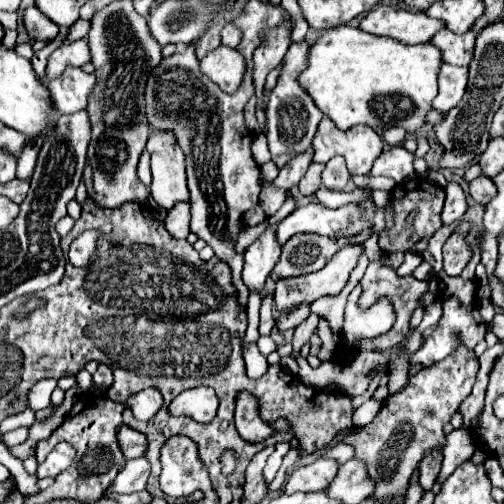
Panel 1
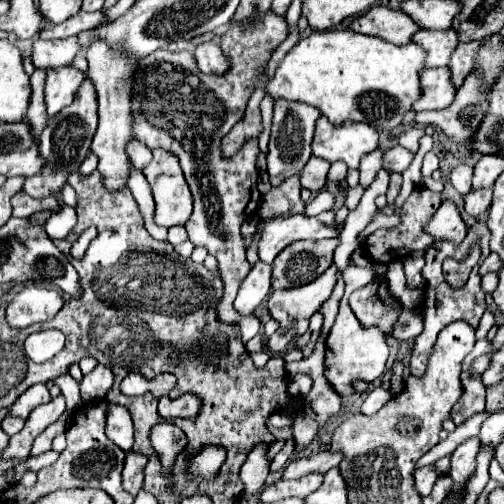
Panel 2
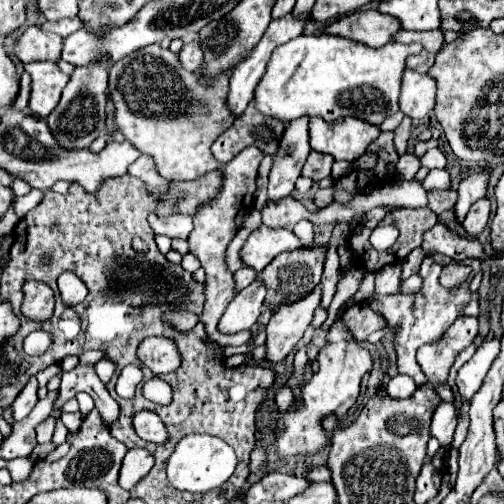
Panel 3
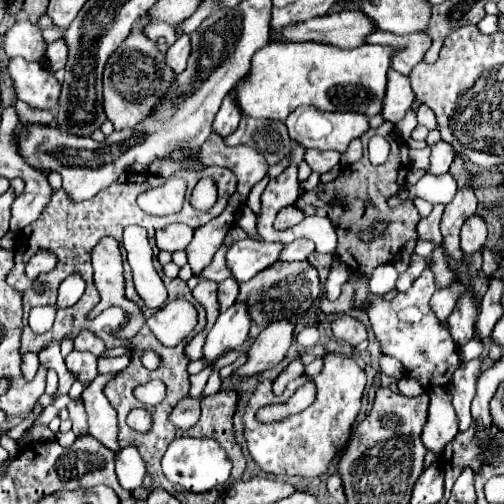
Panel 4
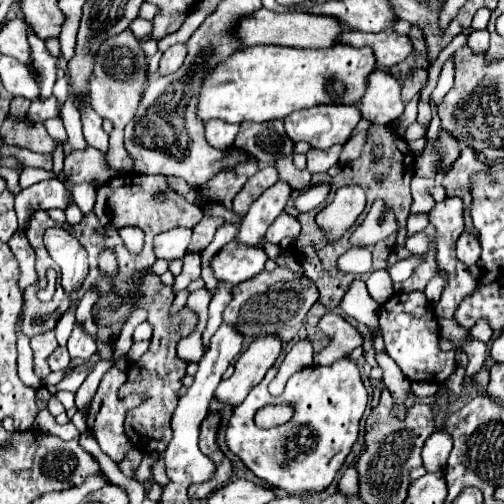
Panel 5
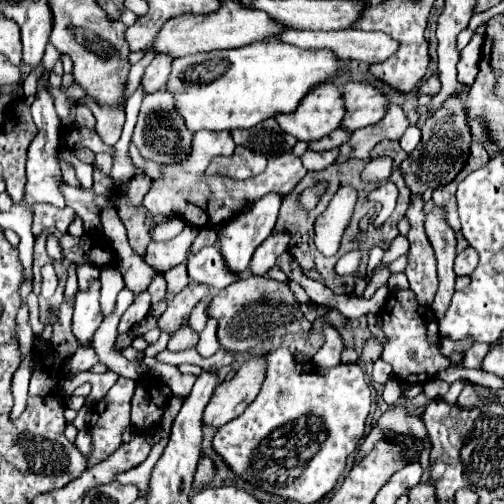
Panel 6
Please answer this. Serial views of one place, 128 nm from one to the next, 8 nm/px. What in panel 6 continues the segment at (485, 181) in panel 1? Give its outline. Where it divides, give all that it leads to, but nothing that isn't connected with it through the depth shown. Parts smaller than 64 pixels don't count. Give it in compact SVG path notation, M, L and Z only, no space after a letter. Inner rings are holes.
M468 246L466 250L462 250L456 256L454 272L456 272L456 276L470 276L476 270L476 264L478 264L478 254Z

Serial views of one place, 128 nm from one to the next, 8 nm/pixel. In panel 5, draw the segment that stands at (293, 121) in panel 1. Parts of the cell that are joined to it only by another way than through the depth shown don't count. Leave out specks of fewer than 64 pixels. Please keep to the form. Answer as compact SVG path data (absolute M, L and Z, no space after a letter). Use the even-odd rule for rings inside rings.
M278 180L274 186L266 188L254 200L248 214L242 218L242 222L238 226L238 236L234 240L242 242L246 246L256 246L260 242L260 238L266 234L268 226L284 210L288 198L290 198L290 186L282 180Z

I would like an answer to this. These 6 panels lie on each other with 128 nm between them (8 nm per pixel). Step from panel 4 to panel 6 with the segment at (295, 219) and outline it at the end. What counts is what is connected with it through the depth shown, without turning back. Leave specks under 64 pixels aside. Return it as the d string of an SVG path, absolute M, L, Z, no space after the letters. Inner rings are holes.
M288 232L268 236L268 240L264 240L264 244L260 244L260 248L256 248L248 272L252 276L268 276L268 272L276 266L280 254L288 250L288 242L290 242Z

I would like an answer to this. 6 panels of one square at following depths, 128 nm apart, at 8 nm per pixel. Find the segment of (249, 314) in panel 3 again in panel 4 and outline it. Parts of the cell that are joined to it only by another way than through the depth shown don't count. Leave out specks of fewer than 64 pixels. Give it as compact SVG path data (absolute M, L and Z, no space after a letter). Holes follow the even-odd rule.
M234 304L226 312L222 312L214 328L208 332L206 344L202 348L202 358L206 360L204 368L214 368L220 356L240 348L248 338L250 326L252 320L248 318L248 308L244 304Z

